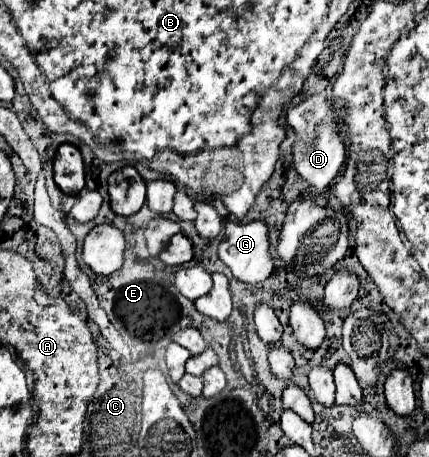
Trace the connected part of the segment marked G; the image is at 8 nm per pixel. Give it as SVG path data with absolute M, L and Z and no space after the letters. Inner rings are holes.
M253 220L247 224L227 222L225 224L225 238L219 244L219 258L231 268L233 276L245 284L257 284L271 276L275 264L269 252L269 230L267 224L261 220Z

